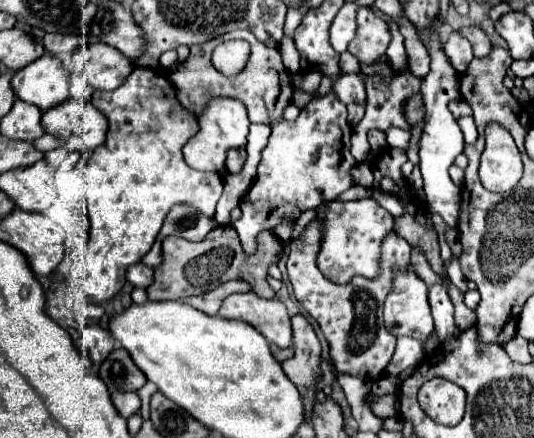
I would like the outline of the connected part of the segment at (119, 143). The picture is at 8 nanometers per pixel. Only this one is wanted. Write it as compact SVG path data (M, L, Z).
M136 67L132 75L114 91L94 91L92 103L108 117L110 129L104 145L94 149L92 157L82 170L86 179L88 215L90 215L90 241L86 249L86 301L102 305L118 295L126 283L126 269L138 263L154 243L166 213L178 203L192 203L202 215L214 217L216 203L222 195L222 175L202 173L186 165L182 147L190 137L198 133L198 119L194 113L184 109L176 99L176 89L168 75L162 71Z

